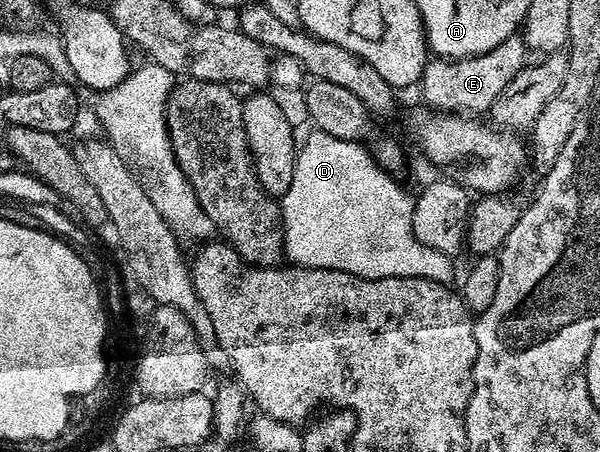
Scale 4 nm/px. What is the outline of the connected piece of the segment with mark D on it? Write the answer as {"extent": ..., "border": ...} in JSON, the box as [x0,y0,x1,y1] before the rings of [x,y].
{"extent":[282,130,455,285],"border":[[[319,130],[312,132],[297,149],[292,186],[284,197],[282,231],[285,259],[299,268],[340,270],[369,280],[407,276],[449,285],[454,276],[455,261],[440,250],[422,244],[414,236],[415,201],[393,180],[395,177],[389,171],[383,171],[371,156],[371,149],[359,141],[341,141]]]}

